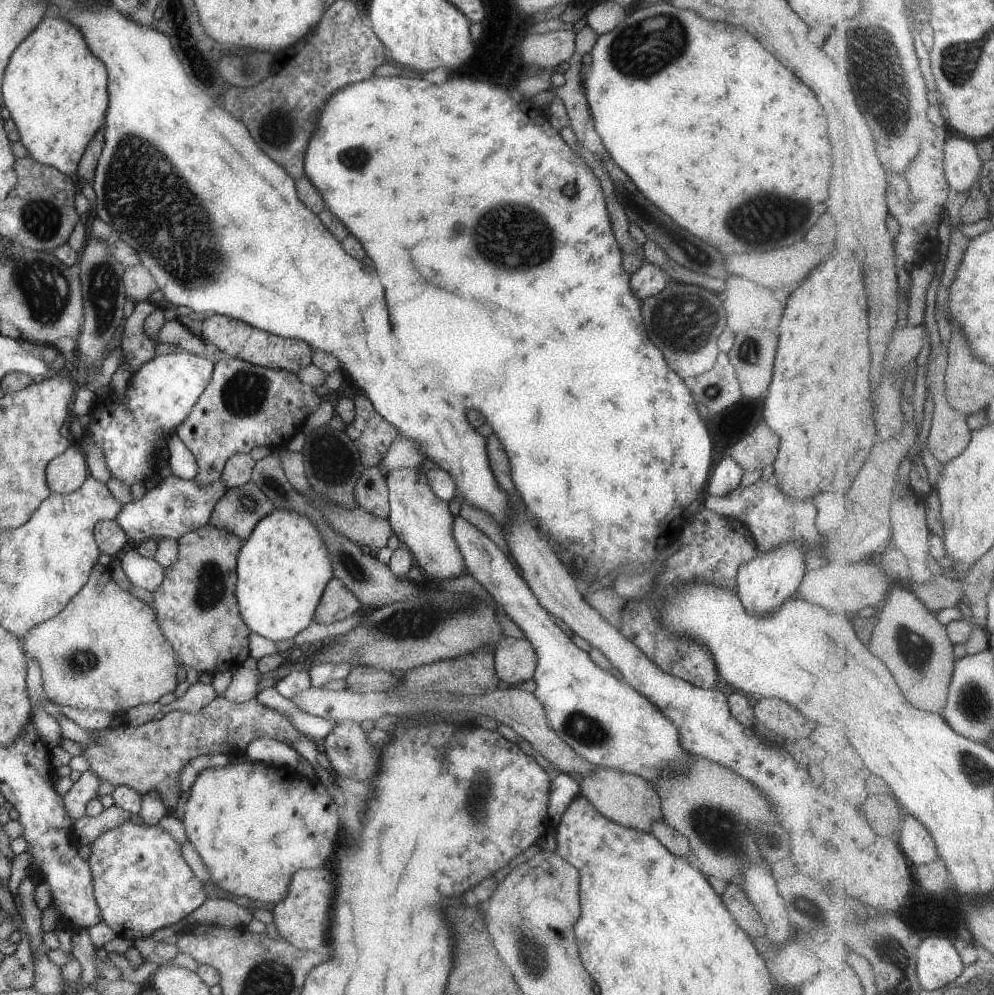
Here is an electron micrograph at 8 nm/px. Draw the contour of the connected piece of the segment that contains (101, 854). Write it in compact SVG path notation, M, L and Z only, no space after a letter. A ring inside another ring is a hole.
M127 820L103 831L87 846L93 896L100 917L123 940L149 937L154 930L187 916L207 897L203 882L183 860L180 844L158 826L132 824Z

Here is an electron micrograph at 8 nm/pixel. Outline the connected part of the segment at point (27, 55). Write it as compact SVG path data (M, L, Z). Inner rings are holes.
M45 16L37 28L11 53L4 68L1 96L29 156L41 165L49 165L74 177L84 148L104 124L108 106L106 88L105 65L88 49L80 30L67 20Z

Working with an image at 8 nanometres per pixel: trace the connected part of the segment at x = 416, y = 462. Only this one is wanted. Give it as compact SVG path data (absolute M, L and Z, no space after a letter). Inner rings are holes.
M405 437L395 439L385 453L384 459L377 465L385 472L396 468L417 468L420 469L424 456L418 451L414 445L413 439L409 440Z

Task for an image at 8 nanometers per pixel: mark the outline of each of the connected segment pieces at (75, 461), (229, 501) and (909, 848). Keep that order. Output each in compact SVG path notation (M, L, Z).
M69 445L45 467L45 480L51 493L66 495L87 478L86 460L79 445Z
M250 480L241 486L227 489L214 504L208 522L220 529L228 530L243 542L261 518L269 514L274 504Z
M911 814L904 819L897 842L913 868L930 865L940 858L938 846L930 830Z

